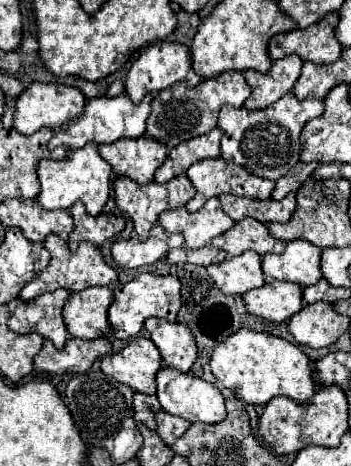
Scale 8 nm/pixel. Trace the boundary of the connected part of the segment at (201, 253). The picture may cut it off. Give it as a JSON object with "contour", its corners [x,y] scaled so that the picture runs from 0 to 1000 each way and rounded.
{"contour":[[[581,528],[581,532],[564,532],[564,536],[536,536],[536,562],[541,567],[598,571],[598,567],[638,562],[638,558],[644,558],[644,541],[610,532],[610,528]]]}

